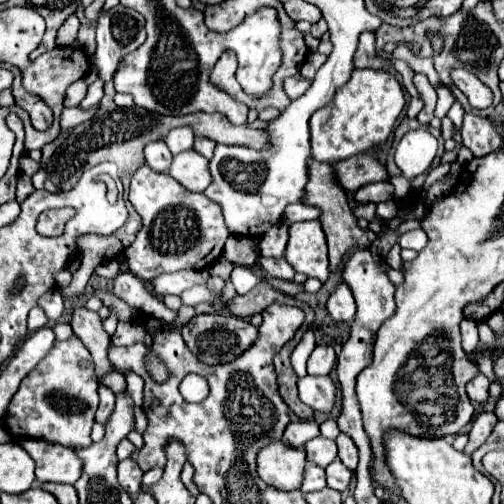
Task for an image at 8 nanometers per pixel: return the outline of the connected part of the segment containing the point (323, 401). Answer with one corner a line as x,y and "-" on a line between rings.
310,377
298,379
300,401
310,405
314,411
330,411
334,407
336,385
330,377

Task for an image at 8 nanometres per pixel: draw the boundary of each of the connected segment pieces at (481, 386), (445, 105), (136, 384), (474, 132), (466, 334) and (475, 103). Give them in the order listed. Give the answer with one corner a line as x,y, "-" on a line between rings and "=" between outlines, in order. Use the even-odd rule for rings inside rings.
478,375
476,379
472,379
466,385
466,393
468,393
470,401
486,401
488,399
488,385
490,385
490,379
484,375
=
438,85
436,87
436,93
438,93
438,105
436,105
436,117
440,117
440,119
444,119
444,115
448,113
448,109
454,105
454,95
452,95
452,91
448,89
448,87
444,87
444,85
=
126,373
126,383
128,383
128,393
132,395
134,403
138,407
142,407
142,401
144,401
144,395
142,395
142,387
144,387
144,381
136,375
136,373
=
472,113
464,115
464,125
460,129
462,143
472,151
474,157
484,157
496,149
500,149
502,135
496,131
490,119
476,117
=
462,319
460,331
462,331
462,347
464,347
464,351
470,353
470,355
474,355
476,349
478,349
476,345
480,343
480,339
478,339
478,329
476,329
476,321
472,321
472,319
=
452,69
450,77
452,83
468,97
474,109
488,109
492,105
492,91
474,73
466,69

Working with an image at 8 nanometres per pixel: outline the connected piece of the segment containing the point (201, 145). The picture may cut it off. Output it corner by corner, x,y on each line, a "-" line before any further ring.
196,137
196,141
194,141
194,149
196,151
202,151
206,155
206,159
212,157
214,147
216,147
216,143
212,139
206,139
206,137

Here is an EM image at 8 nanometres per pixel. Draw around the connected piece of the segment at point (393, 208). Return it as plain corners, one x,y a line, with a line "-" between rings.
391,199
387,202
378,203
376,212
383,219
389,220
397,216
398,207
395,201

